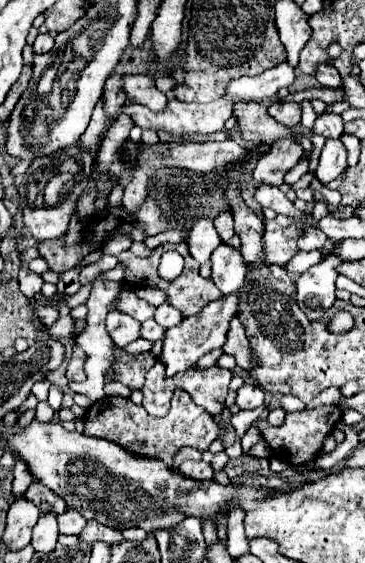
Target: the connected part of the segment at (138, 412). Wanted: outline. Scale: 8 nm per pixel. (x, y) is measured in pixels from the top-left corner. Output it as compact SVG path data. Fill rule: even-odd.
M177 388L175 396L173 396L173 402L171 402L171 410L163 418L149 416L143 406L135 406L129 398L105 396L105 398L93 402L91 408L85 412L85 430L83 430L83 434L115 442L123 450L127 450L131 454L137 454L137 456L159 458L173 470L175 468L173 466L173 456L183 446L193 446L199 452L205 452L209 448L209 444L219 436L219 426L215 424L213 416L207 414L203 408L199 408L185 390Z

